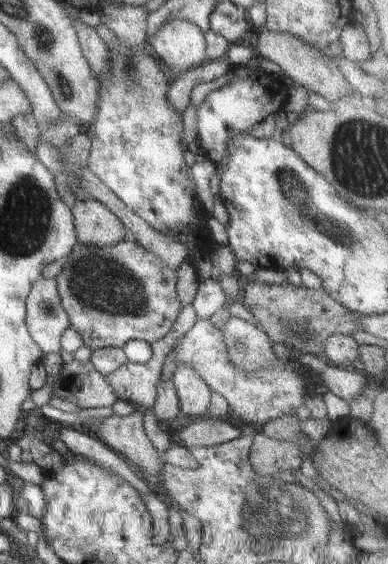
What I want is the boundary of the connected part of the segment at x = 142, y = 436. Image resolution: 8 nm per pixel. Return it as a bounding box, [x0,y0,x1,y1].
[97,407,165,480]

